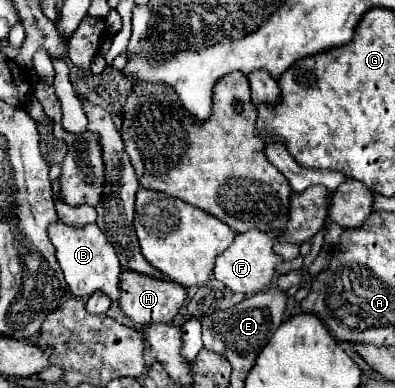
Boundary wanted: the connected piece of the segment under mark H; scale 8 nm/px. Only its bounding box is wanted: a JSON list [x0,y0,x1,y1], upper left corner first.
[119,270,187,326]

